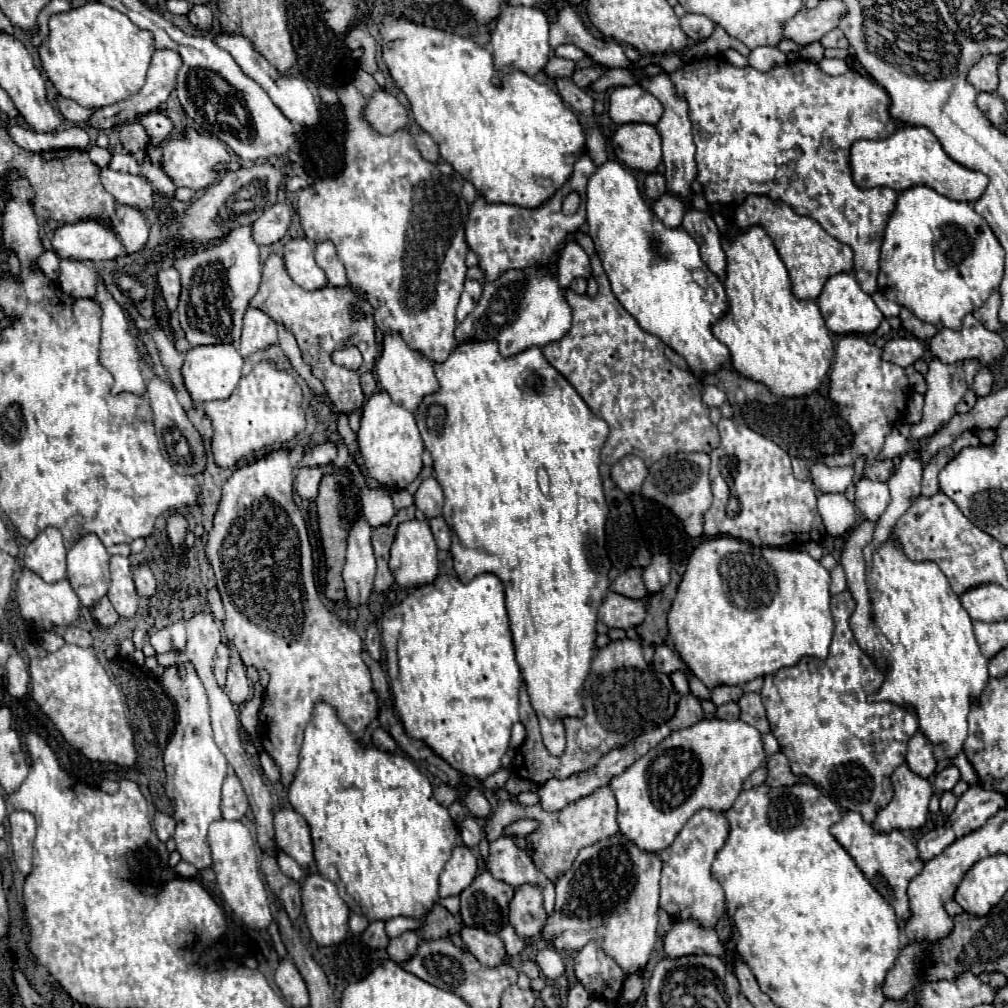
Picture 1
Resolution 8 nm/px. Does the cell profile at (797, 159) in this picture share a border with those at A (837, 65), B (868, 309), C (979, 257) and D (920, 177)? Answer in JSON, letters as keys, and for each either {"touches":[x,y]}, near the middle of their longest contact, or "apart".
{"A":{"touches":[830,74]},"B":{"touches":[860,285]},"C":{"touches":[882,240]},"D":{"touches":[851,168]}}

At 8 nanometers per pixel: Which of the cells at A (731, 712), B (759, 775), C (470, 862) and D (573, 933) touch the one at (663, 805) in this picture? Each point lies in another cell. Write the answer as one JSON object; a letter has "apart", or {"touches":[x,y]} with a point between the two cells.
{"A":{"touches":[724,719]},"B":{"touches":[750,774]},"C":"apart","D":{"touches":[636,845]}}

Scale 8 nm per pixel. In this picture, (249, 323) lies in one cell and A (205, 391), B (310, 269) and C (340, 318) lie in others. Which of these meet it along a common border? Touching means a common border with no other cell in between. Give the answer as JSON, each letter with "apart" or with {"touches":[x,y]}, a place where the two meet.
{"A":{"touches":[240,353]},"B":"apart","C":{"touches":[265,312]}}

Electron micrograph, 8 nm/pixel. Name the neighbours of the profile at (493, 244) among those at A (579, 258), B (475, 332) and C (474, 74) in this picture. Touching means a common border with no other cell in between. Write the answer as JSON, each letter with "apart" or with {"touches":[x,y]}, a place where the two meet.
{"A":{"touches":[559,249]},"B":{"touches":[517,268]},"C":{"touches":[539,204]}}

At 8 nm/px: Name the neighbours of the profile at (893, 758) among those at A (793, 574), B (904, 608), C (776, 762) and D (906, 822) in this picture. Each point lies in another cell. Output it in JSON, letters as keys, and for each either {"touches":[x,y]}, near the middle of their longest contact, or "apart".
{"A":{"touches":[812,657]},"B":{"touches":[875,666]},"C":{"touches":[790,765]},"D":{"touches":[892,790]}}

